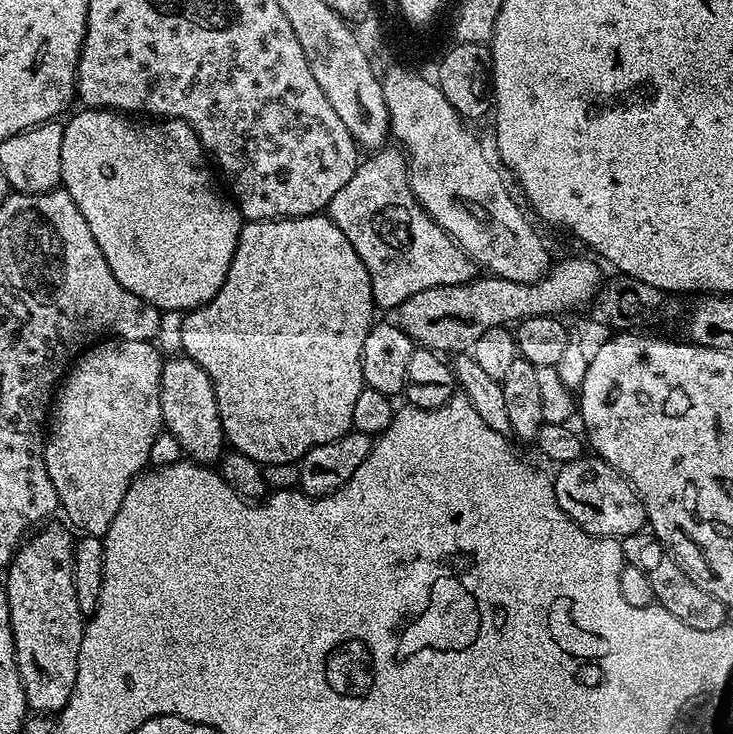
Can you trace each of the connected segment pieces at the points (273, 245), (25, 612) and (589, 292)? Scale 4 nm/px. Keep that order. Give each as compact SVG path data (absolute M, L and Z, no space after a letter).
M327 215L293 216L282 220L253 220L245 223L240 229L240 241L236 247L234 258L230 262L230 270L226 274L226 282L222 282L222 290L214 294L214 298L201 308L191 309L182 322L182 352L189 356L198 366L206 370L210 382L214 386L214 394L218 402L218 414L222 422L224 439L235 451L246 454L251 460L263 466L265 464L295 464L314 446L322 446L326 442L334 442L348 432L353 431L354 402L358 402L358 394L365 388L362 374L362 346L366 342L366 334L370 334L374 323L374 305L372 303L372 287L370 274L366 266L362 266L362 258L350 246L346 234L334 226Z
M63 523L51 524L44 526L49 528L41 527L33 531L16 549L11 564L6 568L8 609L12 637L16 643L16 665L28 707L36 714L59 714L67 706L78 674L78 650L82 646L86 623L85 617L80 613L72 581L75 566L74 536L71 536L73 533Z
M557 259L538 282L523 284L484 274L458 286L422 290L400 304L398 323L400 329L421 348L439 354L464 354L491 328L512 326L531 316L560 316L575 308L587 309L602 287L601 265L596 264L588 260Z

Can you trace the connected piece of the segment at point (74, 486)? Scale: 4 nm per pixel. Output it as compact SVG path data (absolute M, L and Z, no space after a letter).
M105 338L76 357L57 387L46 420L44 461L59 507L62 512L64 508L73 529L81 528L81 533L101 538L107 534L126 490L149 467L150 446L160 436L164 422L160 405L163 365L162 353L153 341Z

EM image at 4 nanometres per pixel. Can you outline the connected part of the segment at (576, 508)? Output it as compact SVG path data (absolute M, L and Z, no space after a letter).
M595 454L579 456L555 469L552 489L560 509L591 536L623 538L645 527L644 504L627 476Z

